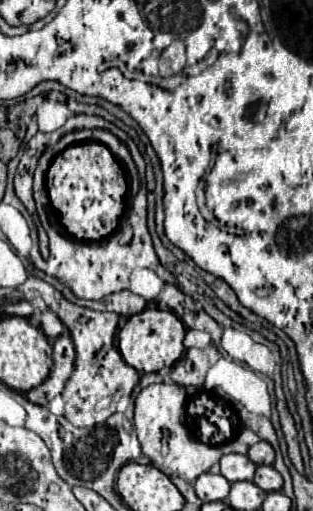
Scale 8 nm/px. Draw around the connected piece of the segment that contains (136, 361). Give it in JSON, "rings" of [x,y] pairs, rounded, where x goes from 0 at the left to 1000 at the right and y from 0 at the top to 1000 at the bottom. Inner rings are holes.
{"rings":[[[460,605],[454,613],[422,616],[403,628],[403,636],[383,644],[377,683],[390,691],[390,703],[415,718],[454,730],[492,730],[492,726],[543,722],[575,703],[575,695],[588,691],[588,675],[581,675],[588,656],[594,644],[556,613],[518,605]]]}

